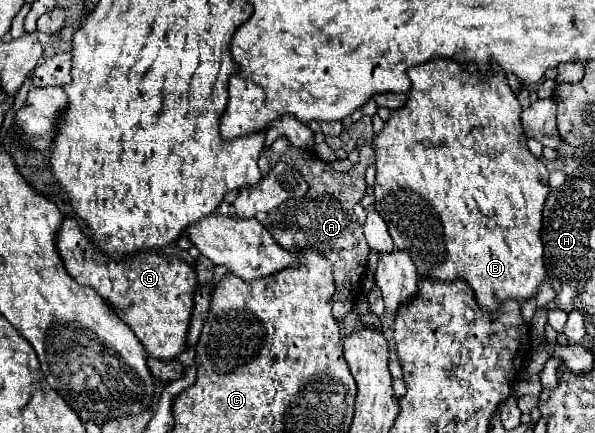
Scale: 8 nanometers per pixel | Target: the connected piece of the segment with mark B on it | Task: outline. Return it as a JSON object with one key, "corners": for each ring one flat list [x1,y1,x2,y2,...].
{"corners":[[432,59,424,65,416,65,408,69,410,77,410,93,404,107,390,113,390,119,384,123,384,129,374,135,372,147,376,155,376,185,374,185,374,197,376,197,376,209,384,217,388,231,394,239,394,245,402,251,408,251,414,265,418,267,420,277,436,277,444,281,464,279,474,289,476,301,484,311,494,313,500,305,500,301,512,297,518,301,526,301,528,297,536,297,538,285,546,279,546,267,544,267,544,247,540,241,540,229,542,229,542,207,550,193,548,187,548,169,546,165,532,157,532,153,526,147,526,135,520,125,520,103,516,101,506,75,502,69,492,63,488,69,488,77,484,77,476,63,458,63,454,59]]}

